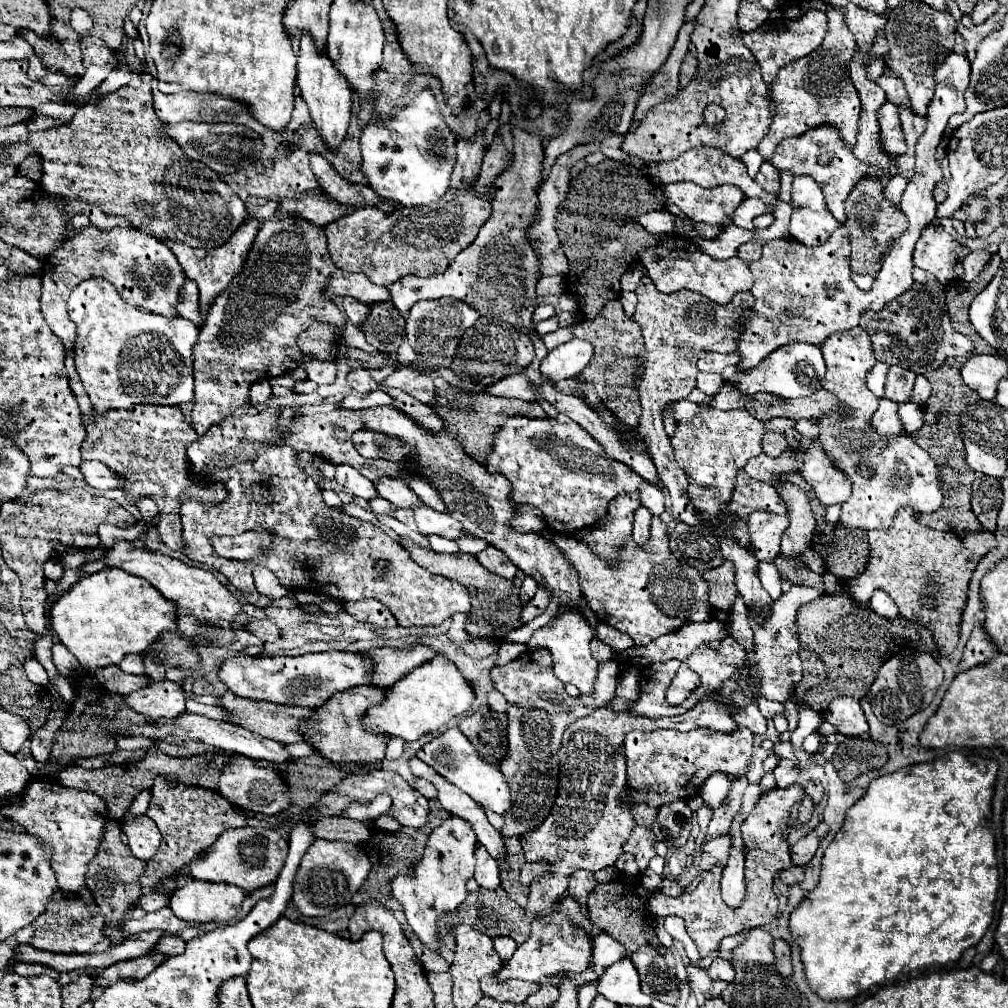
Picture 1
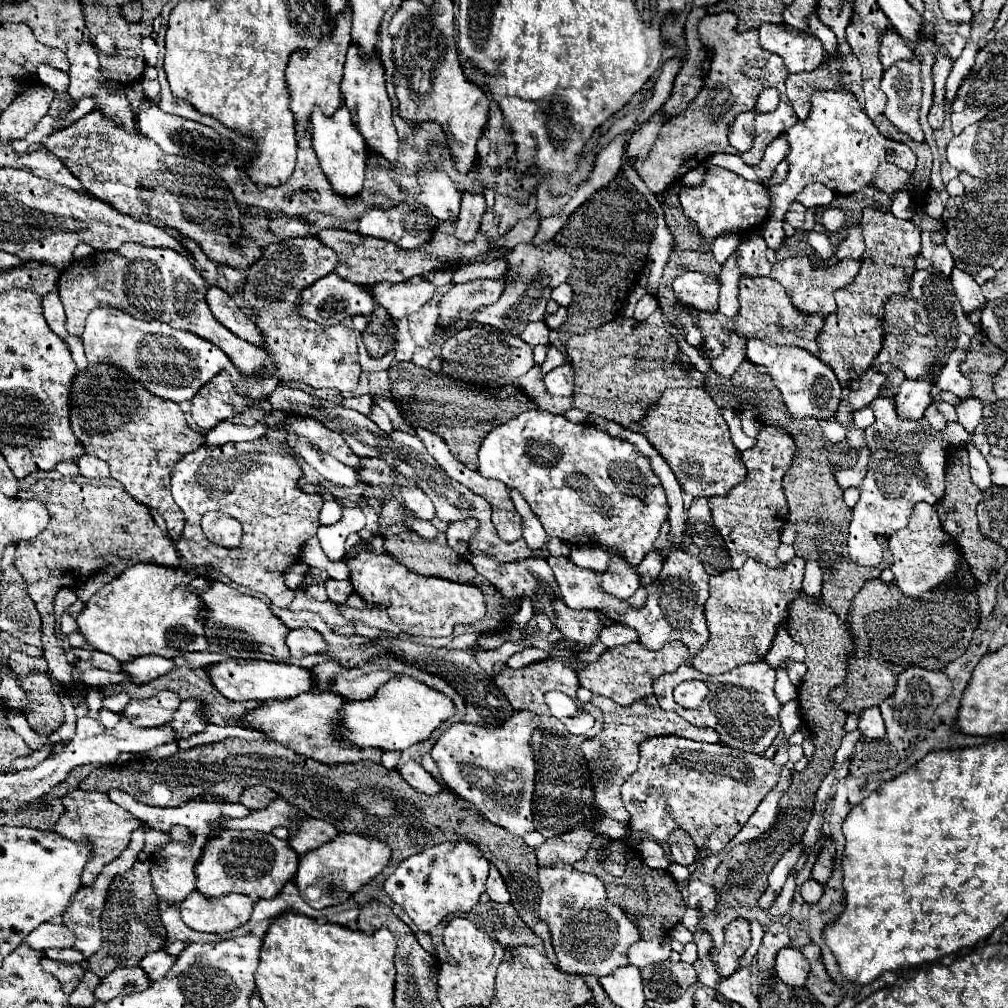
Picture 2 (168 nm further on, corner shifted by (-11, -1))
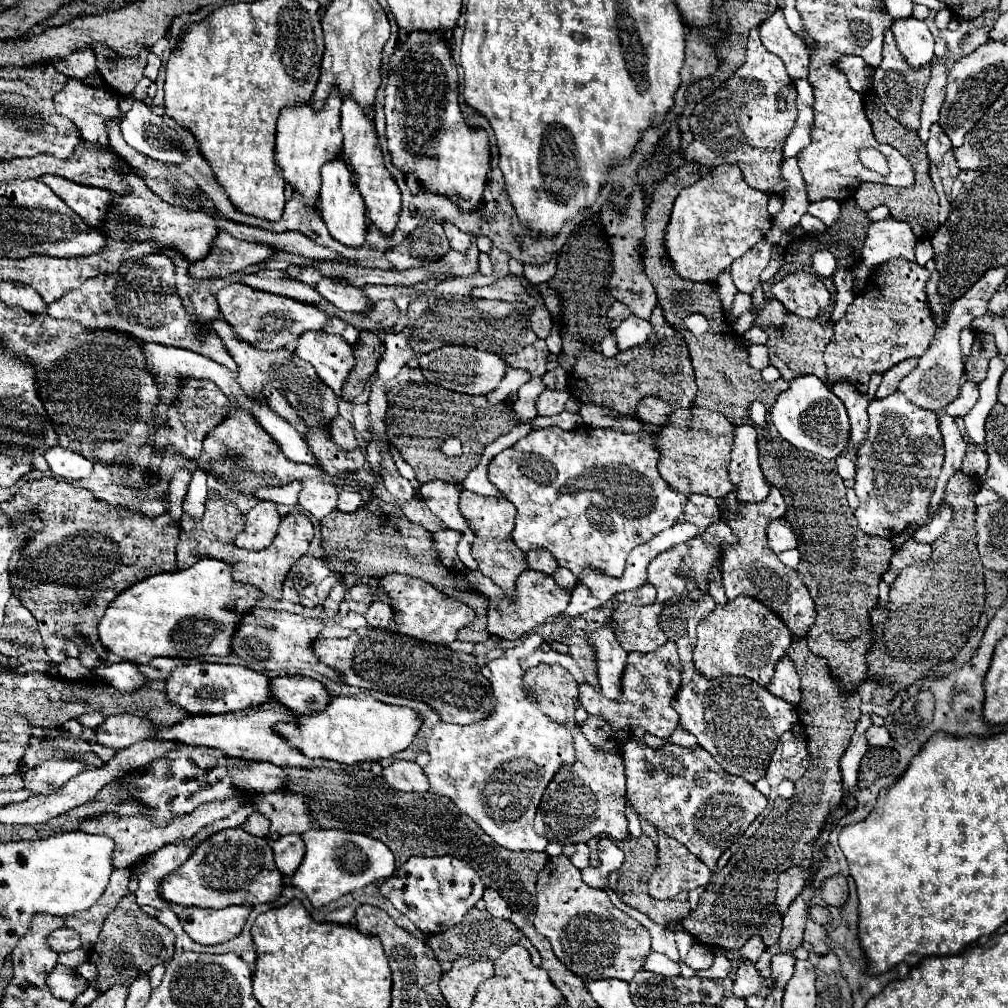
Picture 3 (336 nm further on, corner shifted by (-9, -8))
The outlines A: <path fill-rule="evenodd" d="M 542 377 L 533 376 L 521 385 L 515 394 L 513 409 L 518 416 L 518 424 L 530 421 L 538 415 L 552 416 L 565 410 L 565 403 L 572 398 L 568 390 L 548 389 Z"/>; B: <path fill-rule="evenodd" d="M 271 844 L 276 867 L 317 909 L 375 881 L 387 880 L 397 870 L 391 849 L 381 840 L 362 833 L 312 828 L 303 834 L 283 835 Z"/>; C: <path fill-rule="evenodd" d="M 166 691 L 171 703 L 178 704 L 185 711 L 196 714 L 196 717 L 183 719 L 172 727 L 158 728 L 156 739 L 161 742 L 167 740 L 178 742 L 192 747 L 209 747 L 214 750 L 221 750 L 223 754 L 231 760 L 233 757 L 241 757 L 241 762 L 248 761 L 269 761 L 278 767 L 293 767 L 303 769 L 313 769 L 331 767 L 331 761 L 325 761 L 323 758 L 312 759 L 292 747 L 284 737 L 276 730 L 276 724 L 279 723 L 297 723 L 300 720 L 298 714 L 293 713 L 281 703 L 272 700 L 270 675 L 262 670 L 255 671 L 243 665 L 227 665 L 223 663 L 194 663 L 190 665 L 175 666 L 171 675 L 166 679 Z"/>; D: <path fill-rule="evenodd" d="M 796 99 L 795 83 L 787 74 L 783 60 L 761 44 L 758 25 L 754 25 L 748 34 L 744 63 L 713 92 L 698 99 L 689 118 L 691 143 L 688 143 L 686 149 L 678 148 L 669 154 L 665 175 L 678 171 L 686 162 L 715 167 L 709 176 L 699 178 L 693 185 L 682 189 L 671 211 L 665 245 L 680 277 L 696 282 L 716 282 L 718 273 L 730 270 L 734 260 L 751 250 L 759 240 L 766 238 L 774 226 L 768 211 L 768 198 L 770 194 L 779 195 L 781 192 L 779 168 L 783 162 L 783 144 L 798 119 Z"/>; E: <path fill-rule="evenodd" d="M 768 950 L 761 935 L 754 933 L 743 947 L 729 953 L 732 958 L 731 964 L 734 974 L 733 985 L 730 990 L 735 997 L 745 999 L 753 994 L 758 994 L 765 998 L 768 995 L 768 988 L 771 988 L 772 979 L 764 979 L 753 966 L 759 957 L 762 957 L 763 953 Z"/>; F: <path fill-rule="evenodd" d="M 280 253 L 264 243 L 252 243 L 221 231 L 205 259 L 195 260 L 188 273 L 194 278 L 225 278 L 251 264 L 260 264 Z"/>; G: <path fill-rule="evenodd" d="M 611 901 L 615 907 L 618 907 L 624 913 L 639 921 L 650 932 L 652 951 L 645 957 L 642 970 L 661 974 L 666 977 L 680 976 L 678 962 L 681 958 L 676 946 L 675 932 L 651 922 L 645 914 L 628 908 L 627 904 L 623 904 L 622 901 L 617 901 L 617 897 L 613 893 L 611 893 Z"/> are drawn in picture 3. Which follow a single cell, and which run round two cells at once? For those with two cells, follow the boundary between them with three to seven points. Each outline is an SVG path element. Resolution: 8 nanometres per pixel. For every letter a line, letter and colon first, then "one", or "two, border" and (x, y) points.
A: two, border (545, 387), (535, 401), (537, 415)
B: two, border (302, 834), (304, 855), (293, 873), (288, 877)
C: two, border (272, 700), (231, 712), (196, 714)
D: two, border (715, 167), (718, 164), (733, 163), (751, 186), (769, 194)
E: two, border (753, 964), (746, 957), (743, 957), (733, 969)
F: one
G: two, border (652, 951), (663, 952), (677, 962)

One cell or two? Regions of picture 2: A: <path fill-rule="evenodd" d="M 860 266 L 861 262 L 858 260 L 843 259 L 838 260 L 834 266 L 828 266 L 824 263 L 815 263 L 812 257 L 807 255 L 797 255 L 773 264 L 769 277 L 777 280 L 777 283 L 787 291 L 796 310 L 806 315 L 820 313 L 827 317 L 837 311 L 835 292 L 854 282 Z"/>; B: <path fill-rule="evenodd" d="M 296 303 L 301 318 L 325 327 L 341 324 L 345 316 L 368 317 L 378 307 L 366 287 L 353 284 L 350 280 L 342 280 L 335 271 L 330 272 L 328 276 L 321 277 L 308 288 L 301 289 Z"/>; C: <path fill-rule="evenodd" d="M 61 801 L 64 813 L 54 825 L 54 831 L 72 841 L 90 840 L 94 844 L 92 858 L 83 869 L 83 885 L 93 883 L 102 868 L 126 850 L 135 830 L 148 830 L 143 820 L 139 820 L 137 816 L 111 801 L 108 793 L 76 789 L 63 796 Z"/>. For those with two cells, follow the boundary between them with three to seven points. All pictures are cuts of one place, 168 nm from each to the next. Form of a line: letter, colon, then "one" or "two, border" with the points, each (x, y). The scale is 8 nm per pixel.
A: one
B: one
C: one

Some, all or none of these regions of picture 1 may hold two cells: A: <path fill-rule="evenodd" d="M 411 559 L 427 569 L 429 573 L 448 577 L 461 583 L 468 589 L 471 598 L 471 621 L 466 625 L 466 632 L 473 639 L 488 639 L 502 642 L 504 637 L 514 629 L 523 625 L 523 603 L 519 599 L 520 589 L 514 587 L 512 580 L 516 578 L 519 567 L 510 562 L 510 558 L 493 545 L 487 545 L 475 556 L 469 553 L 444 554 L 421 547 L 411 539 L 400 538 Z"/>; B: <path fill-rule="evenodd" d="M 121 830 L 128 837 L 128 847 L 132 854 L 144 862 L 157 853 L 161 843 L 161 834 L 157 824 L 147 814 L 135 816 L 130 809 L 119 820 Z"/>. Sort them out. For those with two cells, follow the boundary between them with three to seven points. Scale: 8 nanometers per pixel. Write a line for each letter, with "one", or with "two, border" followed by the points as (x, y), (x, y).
A: two, border (475, 555), (475, 558), (487, 569), (511, 580)
B: one

